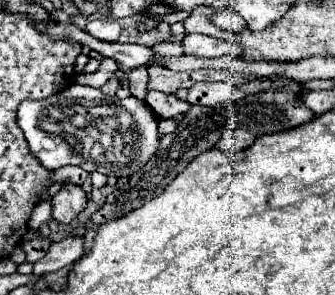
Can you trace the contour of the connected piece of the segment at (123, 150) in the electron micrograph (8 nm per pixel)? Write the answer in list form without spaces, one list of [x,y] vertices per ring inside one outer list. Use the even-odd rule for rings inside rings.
[[[78,83],[48,99],[24,101],[18,107],[18,125],[28,141],[28,149],[48,171],[76,165],[88,173],[98,171],[106,177],[130,177],[154,159],[160,147],[158,121],[158,115],[136,97],[118,99],[84,85],[82,99]]]

